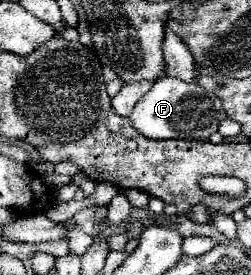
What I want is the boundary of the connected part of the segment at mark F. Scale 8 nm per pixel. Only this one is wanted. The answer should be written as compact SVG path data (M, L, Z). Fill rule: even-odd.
M170 76L156 80L150 92L134 106L134 112L130 114L132 126L150 140L208 140L214 132L218 132L218 126L224 118L226 112L212 92L198 84L186 84Z

